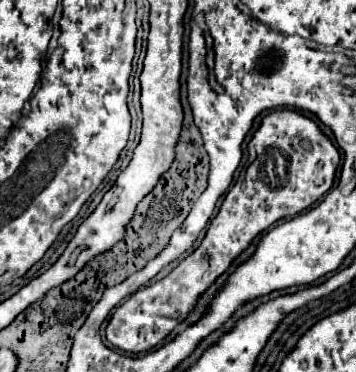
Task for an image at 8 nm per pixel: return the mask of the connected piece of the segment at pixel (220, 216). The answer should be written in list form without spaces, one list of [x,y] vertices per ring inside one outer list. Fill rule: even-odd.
[[[277,110],[265,116],[247,148],[247,168],[227,192],[199,248],[183,258],[163,280],[139,288],[115,308],[107,326],[107,340],[115,348],[133,354],[155,348],[175,330],[179,322],[187,318],[187,314],[197,306],[199,296],[223,272],[227,272],[231,262],[247,250],[257,234],[281,218],[295,216],[311,208],[333,186],[339,152],[331,140],[321,134],[317,124],[299,112]]]

